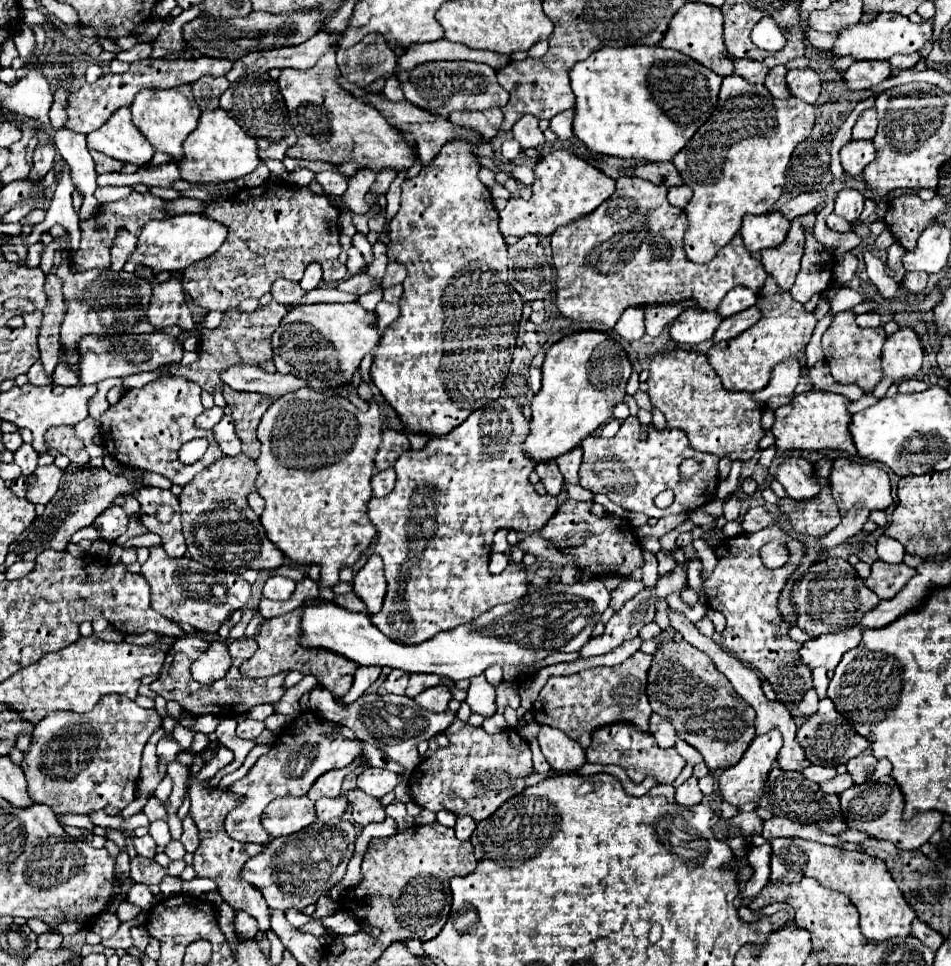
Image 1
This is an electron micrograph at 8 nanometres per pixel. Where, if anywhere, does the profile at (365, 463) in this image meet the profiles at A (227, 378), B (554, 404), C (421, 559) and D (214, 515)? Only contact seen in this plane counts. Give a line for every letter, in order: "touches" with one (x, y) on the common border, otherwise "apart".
A: touches (289, 392)
B: apart
C: touches (371, 522)
D: touches (269, 539)

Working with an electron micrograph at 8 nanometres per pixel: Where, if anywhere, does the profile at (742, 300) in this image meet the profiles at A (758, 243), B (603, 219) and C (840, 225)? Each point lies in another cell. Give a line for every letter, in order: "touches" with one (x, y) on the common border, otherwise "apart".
A: apart
B: touches (734, 288)
C: apart

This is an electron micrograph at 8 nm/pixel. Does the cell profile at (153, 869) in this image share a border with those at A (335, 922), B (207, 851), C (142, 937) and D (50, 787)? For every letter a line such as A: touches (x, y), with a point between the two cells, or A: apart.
A: apart
B: apart
C: apart
D: apart

